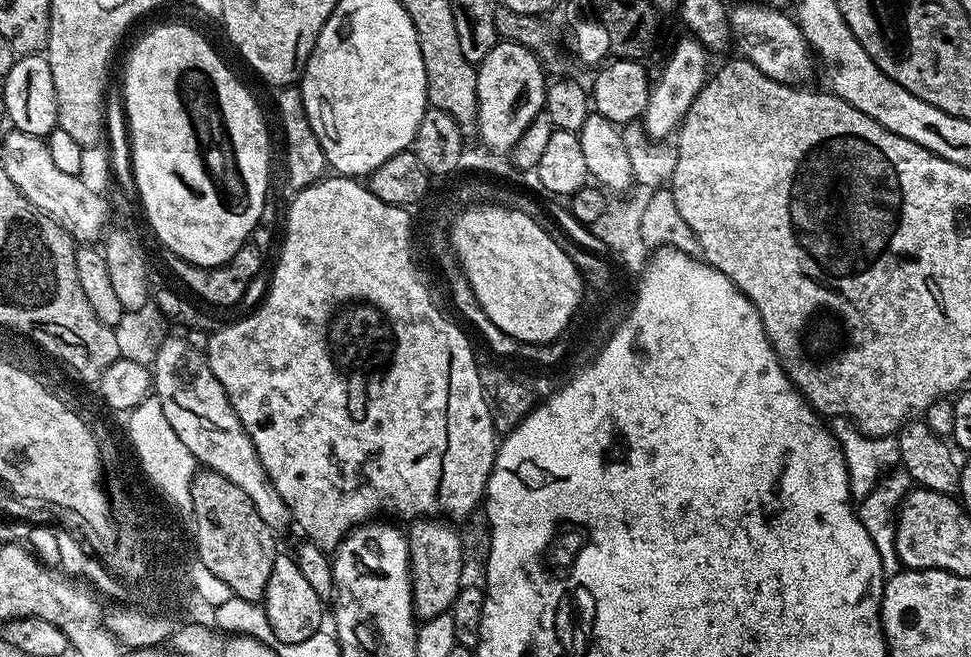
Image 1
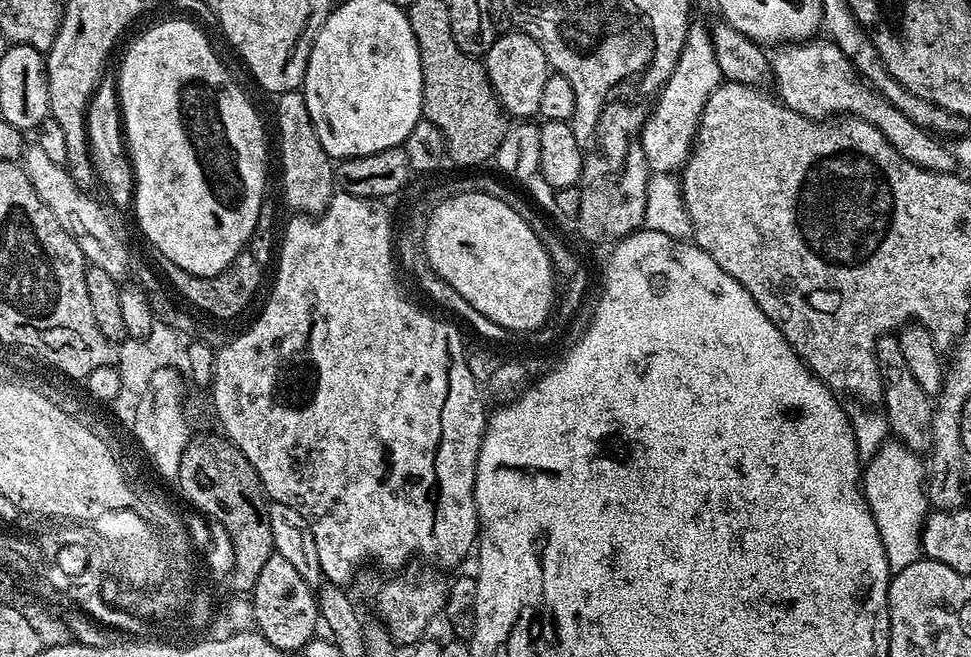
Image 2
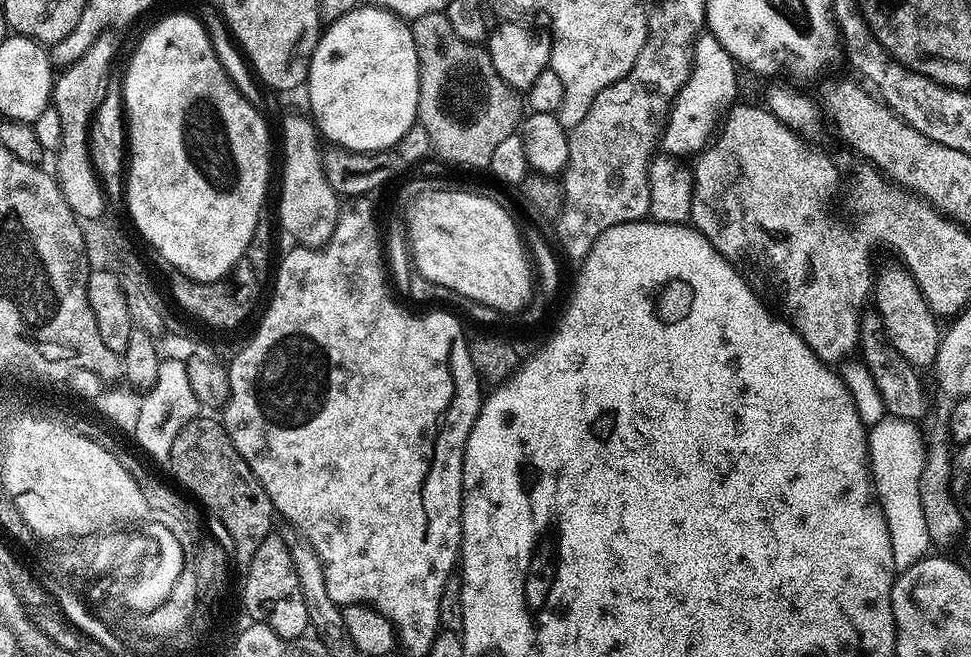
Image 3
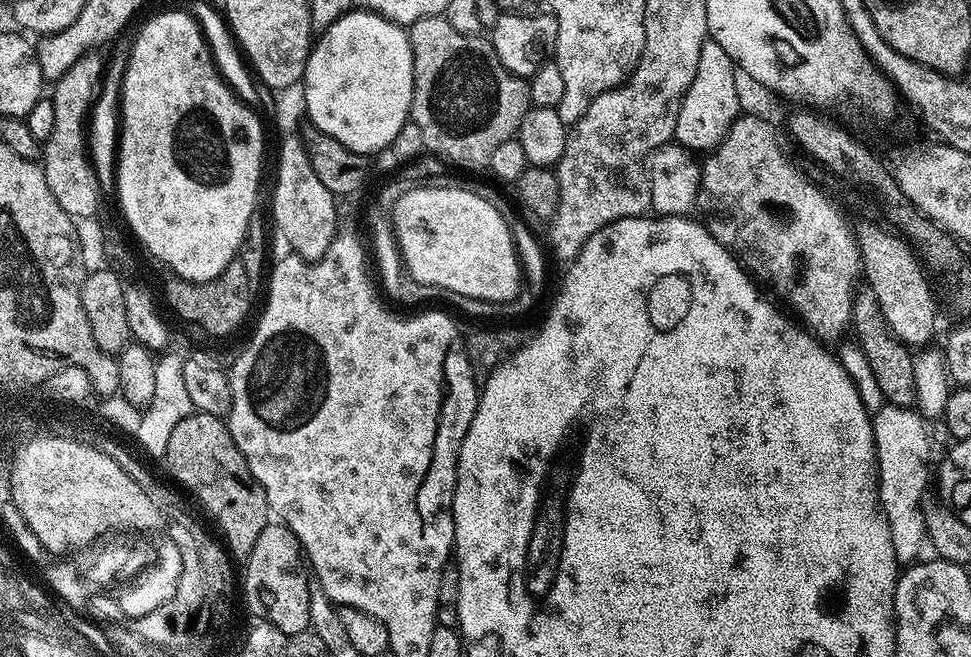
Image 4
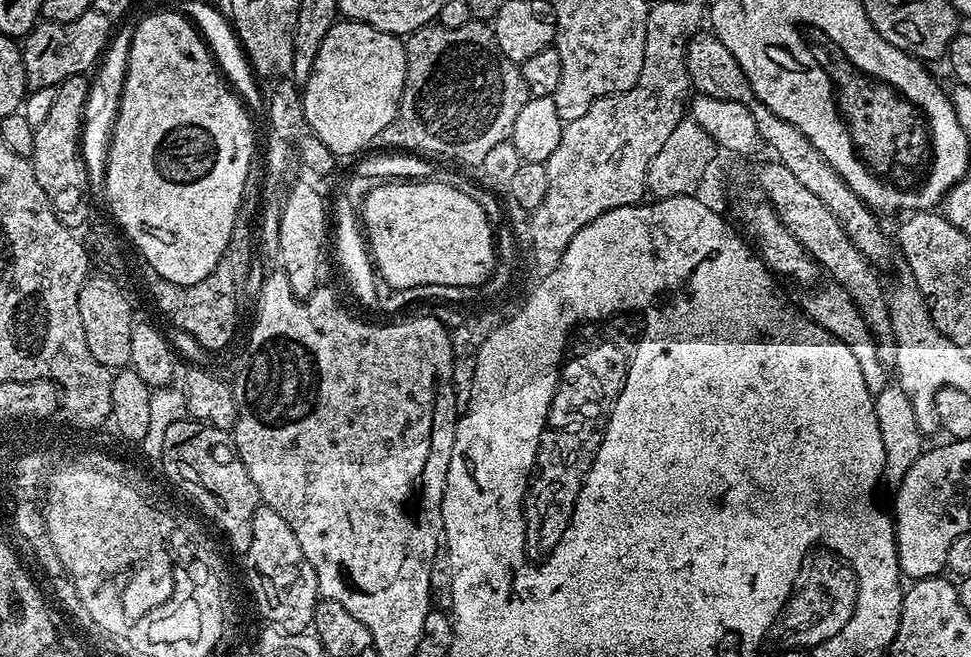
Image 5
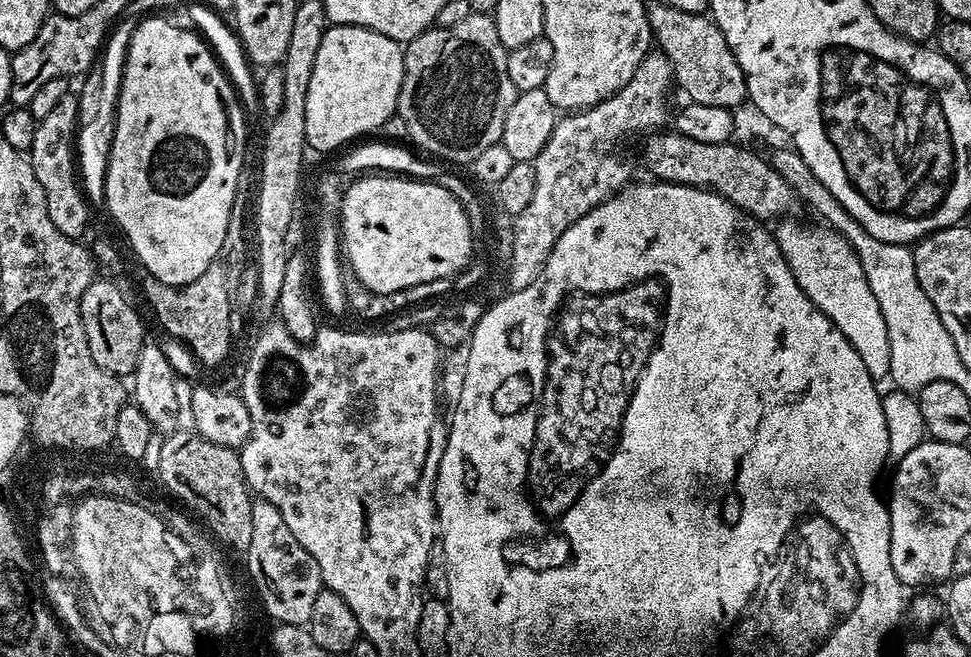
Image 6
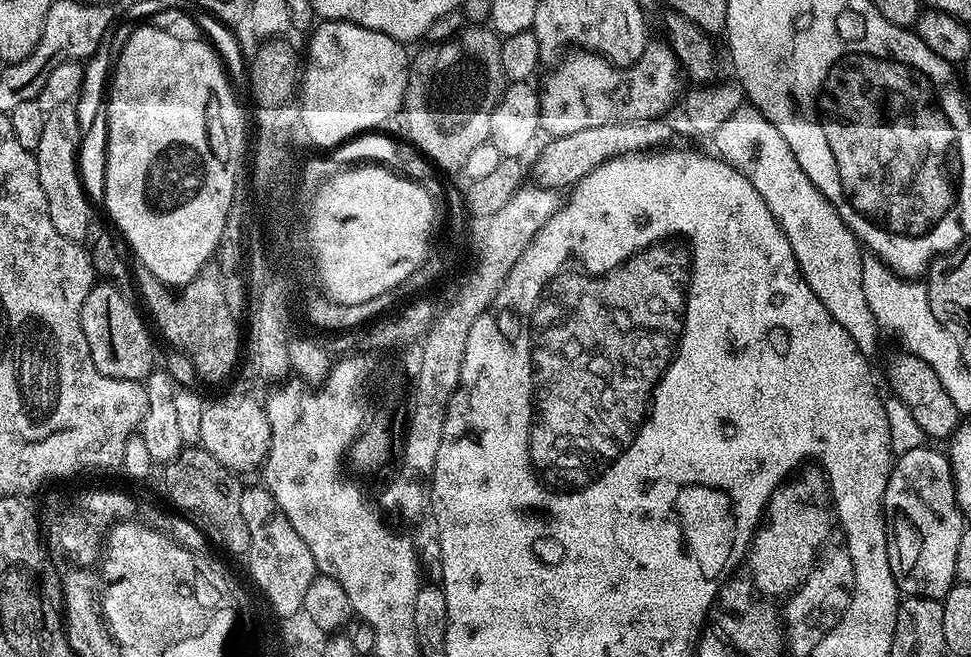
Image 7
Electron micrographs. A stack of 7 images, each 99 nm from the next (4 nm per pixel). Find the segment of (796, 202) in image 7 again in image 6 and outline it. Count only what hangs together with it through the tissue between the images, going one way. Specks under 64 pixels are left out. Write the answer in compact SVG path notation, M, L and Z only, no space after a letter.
M784 218L779 221L780 229L774 235L798 286L842 330L846 342L854 346L858 358L870 370L872 379L877 382L887 381L890 370L890 334L886 334L886 318L882 318L882 310L878 306L878 298L870 294L870 282L866 282L866 270L862 270L862 262L858 262L858 254L850 246L850 242L833 228L803 228L796 220Z

